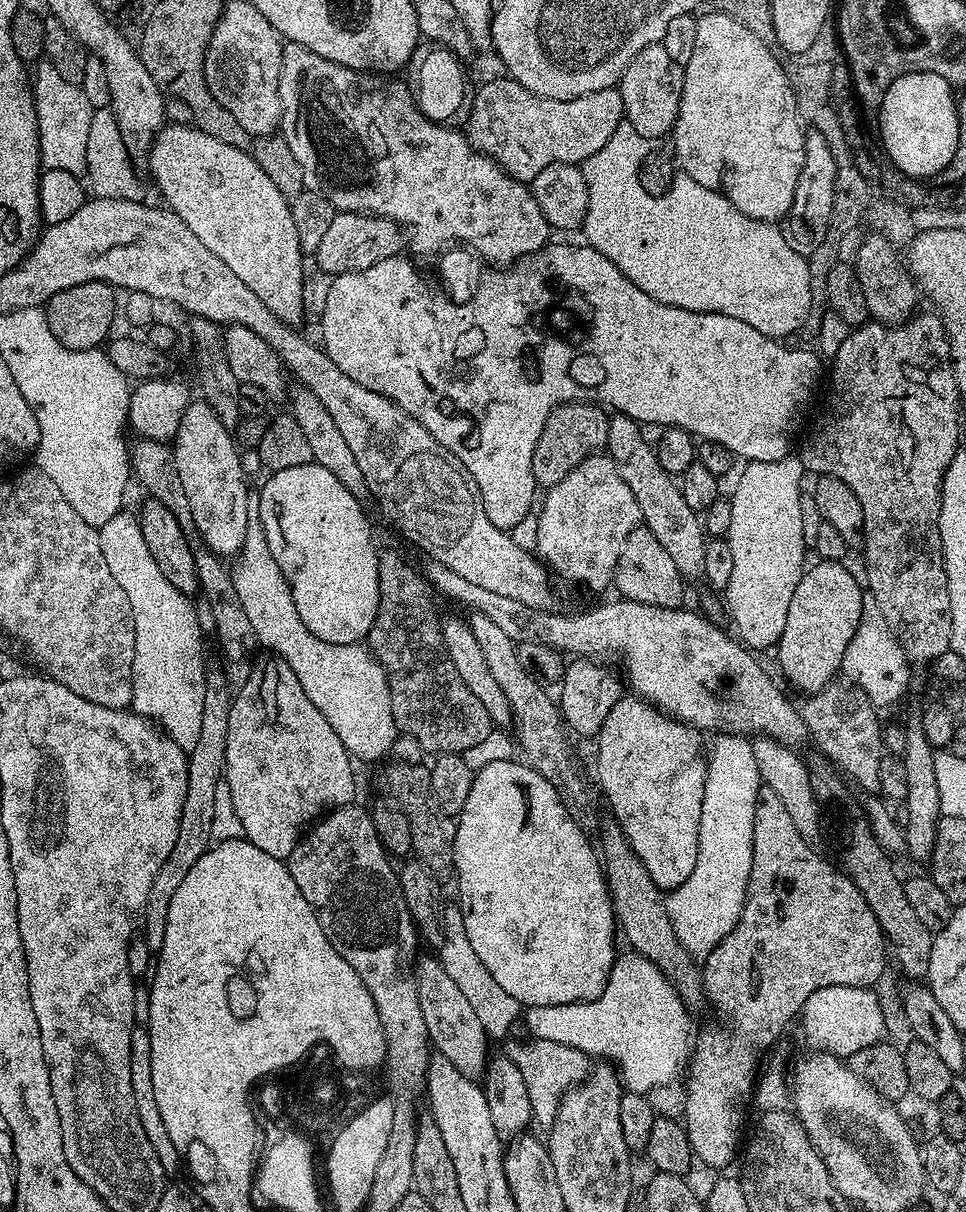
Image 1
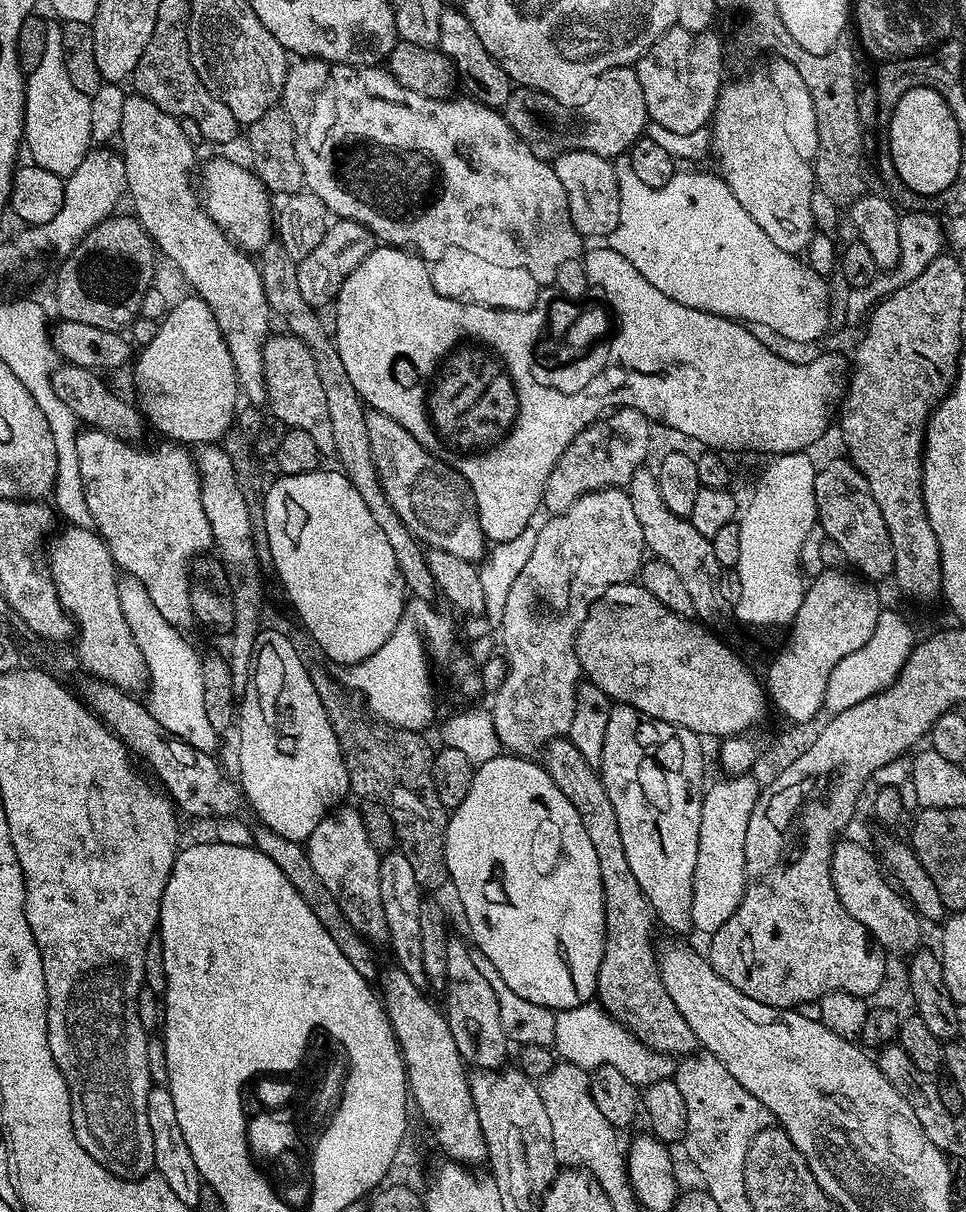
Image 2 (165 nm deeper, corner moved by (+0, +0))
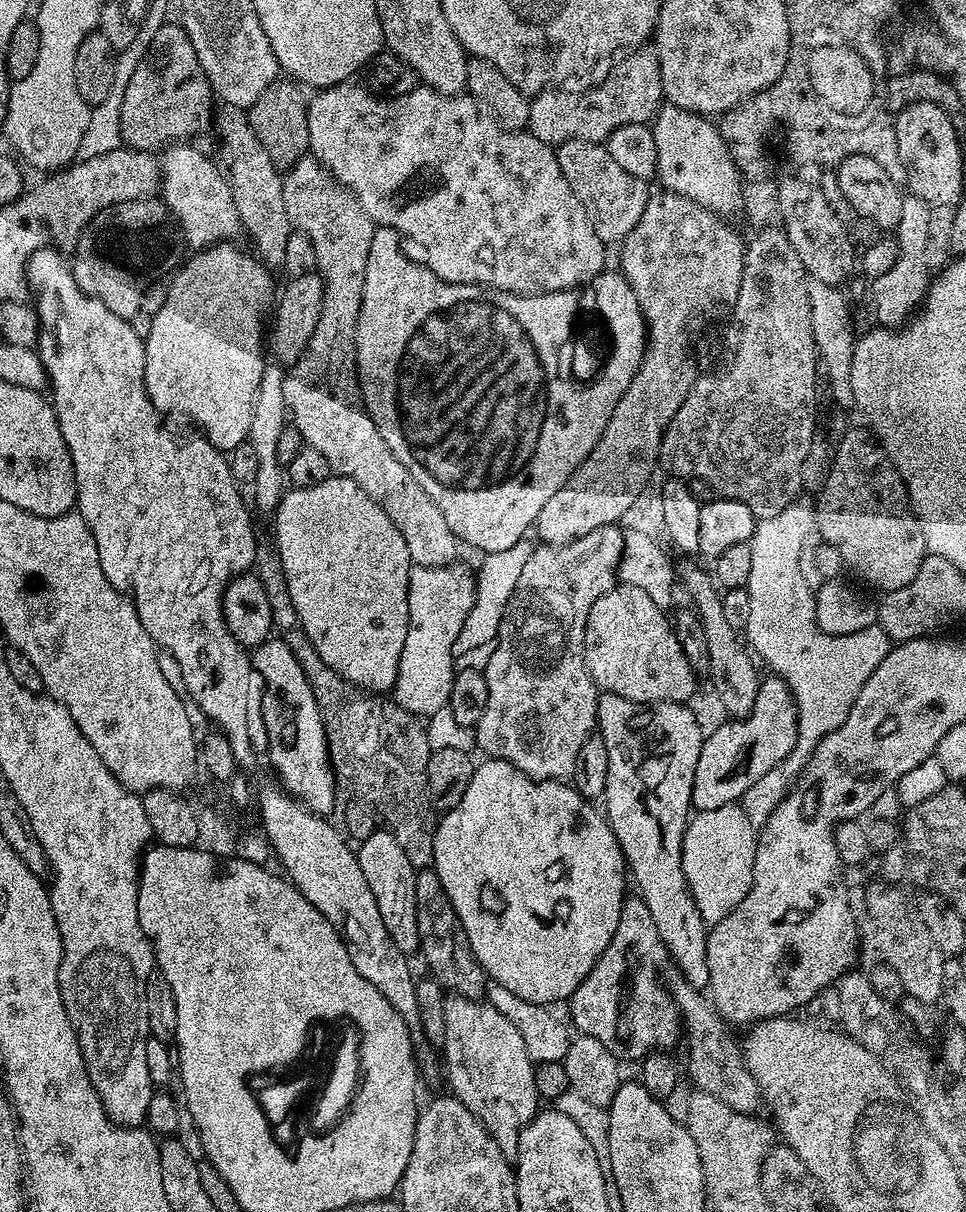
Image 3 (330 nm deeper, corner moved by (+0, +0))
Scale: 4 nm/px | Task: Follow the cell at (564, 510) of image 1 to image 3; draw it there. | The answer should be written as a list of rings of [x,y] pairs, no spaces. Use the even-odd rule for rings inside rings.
[[[607,524],[598,526],[598,530],[590,530],[590,534],[582,534],[569,544],[563,544],[560,548],[551,546],[533,547],[530,558],[526,561],[526,566],[522,569],[522,574],[518,577],[517,585],[514,586],[514,592],[506,604],[505,612],[502,614],[501,626],[497,632],[494,643],[491,645],[488,656],[488,665],[482,668],[486,678],[486,710],[482,718],[476,723],[475,747],[484,751],[485,757],[494,760],[505,760],[514,765],[518,770],[522,770],[532,780],[554,780],[557,782],[567,781],[574,774],[574,766],[578,762],[578,750],[582,748],[582,742],[586,742],[588,736],[593,735],[597,727],[596,722],[596,698],[598,689],[596,683],[592,680],[591,674],[584,661],[584,635],[586,634],[586,618],[590,618],[590,606],[602,598],[611,588],[616,587],[618,583],[618,573],[620,571],[620,559],[624,549],[624,534],[617,525]]]

